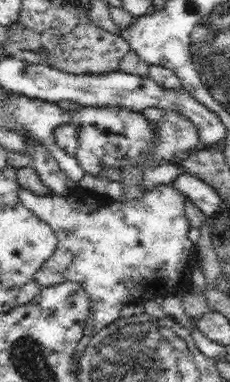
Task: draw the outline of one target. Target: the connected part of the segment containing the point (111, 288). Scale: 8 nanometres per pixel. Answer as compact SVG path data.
M163 184L157 185L157 187L151 188L143 193L141 197L137 197L137 199L133 199L133 201L122 201L113 200L113 203L109 203L109 205L105 205L105 201L108 201L110 198L104 194L97 193L96 191L85 189L79 185L75 186L74 189L81 189L81 193L93 193L93 197L97 197L97 201L101 201L101 205L97 207L95 203L93 203L93 199L87 195L87 199L83 201L83 195L81 197L77 197L77 203L73 201L69 201L67 196L60 196L57 194L47 194L47 195L39 195L33 192L33 190L21 188L19 192L19 197L21 198L21 203L28 207L41 221L44 221L46 224L49 224L53 231L56 233L58 237L58 244L56 245L55 251L53 255L49 257L47 261L42 265L39 272L36 274L34 281L36 281L41 288L43 287L51 287L53 285L57 285L59 283L63 283L65 281L77 282L80 286L85 290L85 293L88 295L90 301L90 314L85 321L85 327L83 327L83 335L94 335L95 333L99 333L101 329L107 327L110 323L117 321L117 319L121 318L121 309L125 307L125 305L129 305L131 303L144 302L149 299L159 299L166 293L182 293L189 291L191 288L191 273L193 269L193 264L195 261L195 244L188 238L189 235L189 220L185 217L185 200L186 195L181 192L181 190L175 188L173 184Z

